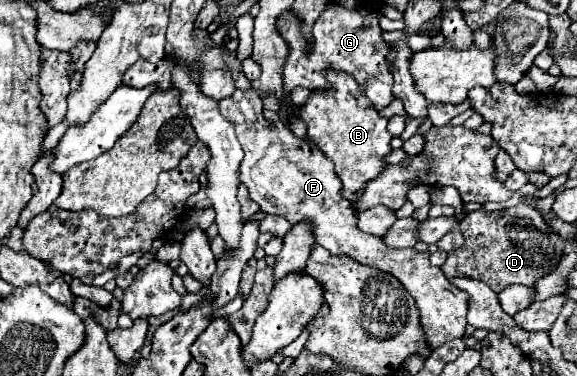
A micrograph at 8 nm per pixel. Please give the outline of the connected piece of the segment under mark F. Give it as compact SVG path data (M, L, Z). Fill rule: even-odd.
M236 89L218 105L222 117L234 125L238 141L246 153L240 167L240 181L248 187L250 199L254 199L264 213L282 215L290 223L310 219L314 223L316 243L330 253L348 255L358 263L392 273L416 299L420 323L424 325L430 349L464 335L468 293L456 289L438 267L432 267L428 253L420 253L416 249L392 249L384 245L382 237L360 233L360 229L356 229L356 209L352 209L352 201L342 197L342 181L336 177L332 161L328 161L316 145L294 137L282 121L272 123L264 119L262 101L254 91Z

